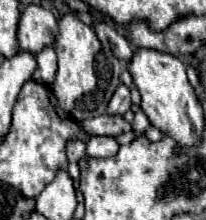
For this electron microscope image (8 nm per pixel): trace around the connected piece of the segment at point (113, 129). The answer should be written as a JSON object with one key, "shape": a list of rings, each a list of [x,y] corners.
{"shape":[[[103,114],[91,119],[80,120],[81,128],[90,136],[117,137],[131,130],[131,124],[123,116]]]}

